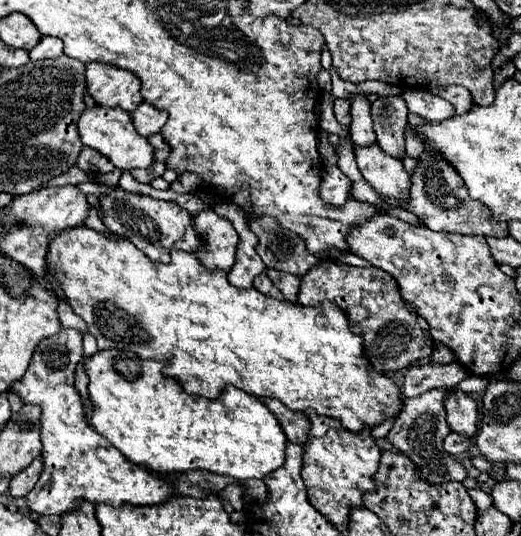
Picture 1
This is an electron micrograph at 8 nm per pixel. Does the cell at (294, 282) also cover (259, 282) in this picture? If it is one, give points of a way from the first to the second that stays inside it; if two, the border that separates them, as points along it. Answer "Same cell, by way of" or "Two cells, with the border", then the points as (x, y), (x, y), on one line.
Two cells, with the border (265, 272), (266, 275), (268, 275), (268, 277), (272, 280), (272, 283), (274, 283), (274, 285), (282, 292), (282, 295), (284, 295), (285, 300)

